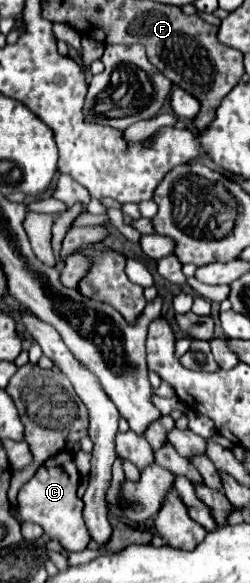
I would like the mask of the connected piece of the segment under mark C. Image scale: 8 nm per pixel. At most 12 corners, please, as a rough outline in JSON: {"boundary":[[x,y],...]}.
{"boundary":[[62,451],[18,493],[22,519],[64,551],[90,533],[76,495],[80,473]]}

